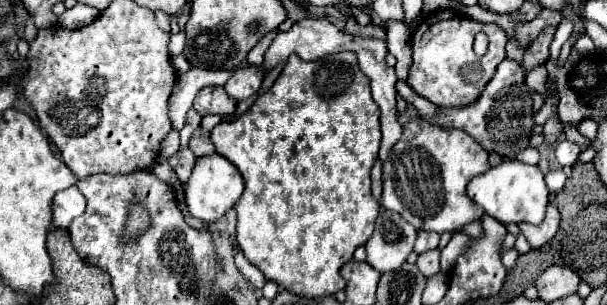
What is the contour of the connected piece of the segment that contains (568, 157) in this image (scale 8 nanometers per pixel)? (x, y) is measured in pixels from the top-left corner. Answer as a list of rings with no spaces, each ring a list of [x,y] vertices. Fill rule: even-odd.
[[[562,140],[558,146],[556,146],[556,158],[562,166],[574,166],[574,162],[578,160],[578,154],[580,154],[580,146],[576,142],[570,142],[570,140]]]

